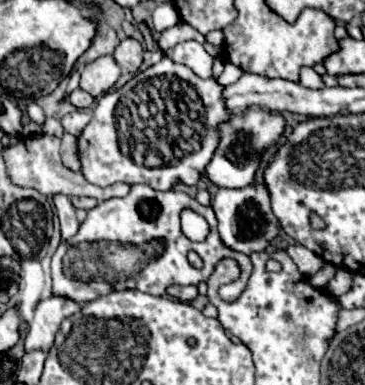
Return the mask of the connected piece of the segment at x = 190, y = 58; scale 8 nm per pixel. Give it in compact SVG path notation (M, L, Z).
M198 41L178 43L178 45L172 49L172 61L190 67L190 69L192 69L196 75L200 75L202 79L212 77L214 57L212 57L212 55L204 49L204 45L198 43Z

